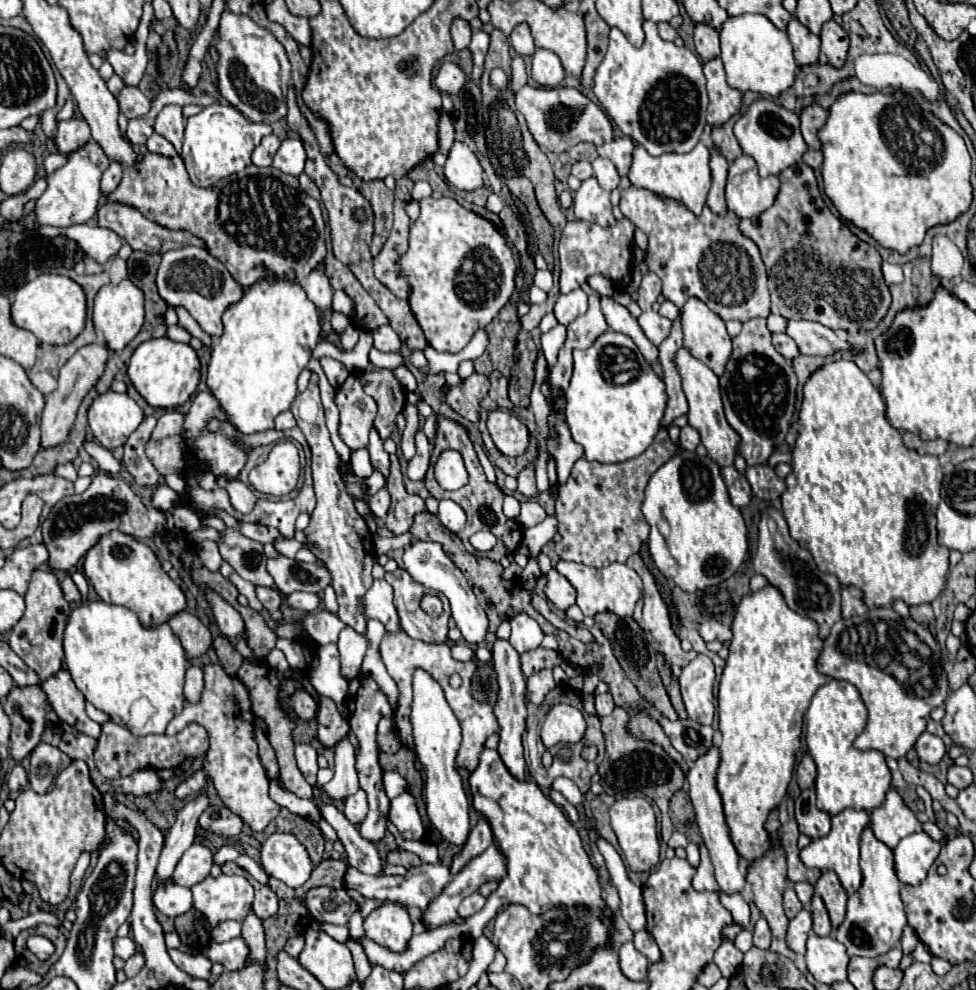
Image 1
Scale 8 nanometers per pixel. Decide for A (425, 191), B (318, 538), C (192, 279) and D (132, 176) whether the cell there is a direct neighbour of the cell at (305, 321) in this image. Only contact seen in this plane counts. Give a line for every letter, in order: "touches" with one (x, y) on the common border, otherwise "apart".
A: apart
B: touches (293, 400)
C: touches (225, 311)
D: touches (264, 276)

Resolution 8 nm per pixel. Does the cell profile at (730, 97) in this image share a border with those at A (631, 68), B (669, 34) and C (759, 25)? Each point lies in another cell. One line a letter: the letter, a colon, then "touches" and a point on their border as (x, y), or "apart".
A: touches (706, 91)
B: apart
C: touches (726, 77)

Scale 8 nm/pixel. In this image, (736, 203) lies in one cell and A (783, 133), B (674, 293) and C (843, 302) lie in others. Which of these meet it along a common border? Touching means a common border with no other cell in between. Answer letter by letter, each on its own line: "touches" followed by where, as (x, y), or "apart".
A: touches (757, 167)
B: touches (734, 213)
C: touches (766, 208)

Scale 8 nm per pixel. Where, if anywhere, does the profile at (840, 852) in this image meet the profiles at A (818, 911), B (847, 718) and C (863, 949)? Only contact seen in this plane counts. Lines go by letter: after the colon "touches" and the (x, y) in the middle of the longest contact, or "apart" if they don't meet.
A: apart
B: touches (851, 808)
C: touches (858, 861)

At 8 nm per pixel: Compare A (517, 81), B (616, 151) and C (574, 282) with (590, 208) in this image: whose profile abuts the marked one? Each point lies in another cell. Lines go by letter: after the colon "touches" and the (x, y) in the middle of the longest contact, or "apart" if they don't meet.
A: apart
B: apart
C: touches (596, 223)

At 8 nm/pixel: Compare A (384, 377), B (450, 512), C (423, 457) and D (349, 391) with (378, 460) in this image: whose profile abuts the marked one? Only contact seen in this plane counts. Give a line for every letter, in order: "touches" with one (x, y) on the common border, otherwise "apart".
A: touches (378, 434)
B: apart
C: apart
D: touches (368, 437)

